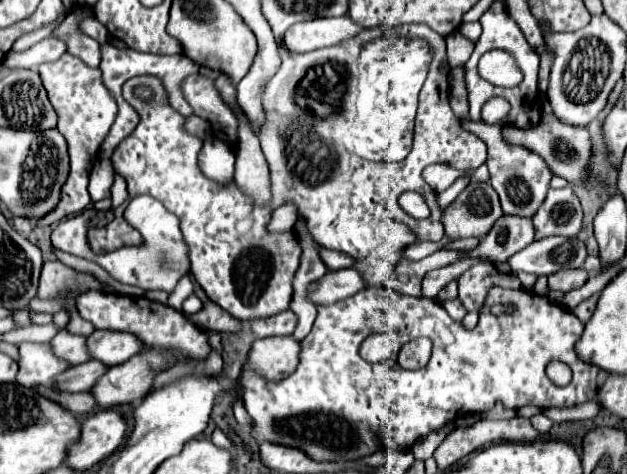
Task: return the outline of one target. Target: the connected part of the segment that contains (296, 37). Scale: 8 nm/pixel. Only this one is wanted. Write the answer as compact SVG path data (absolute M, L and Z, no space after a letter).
M348 16L306 20L286 30L284 46L288 46L288 50L292 52L310 52L316 48L332 46L346 38L352 38L360 30L362 28L356 22L352 22Z

